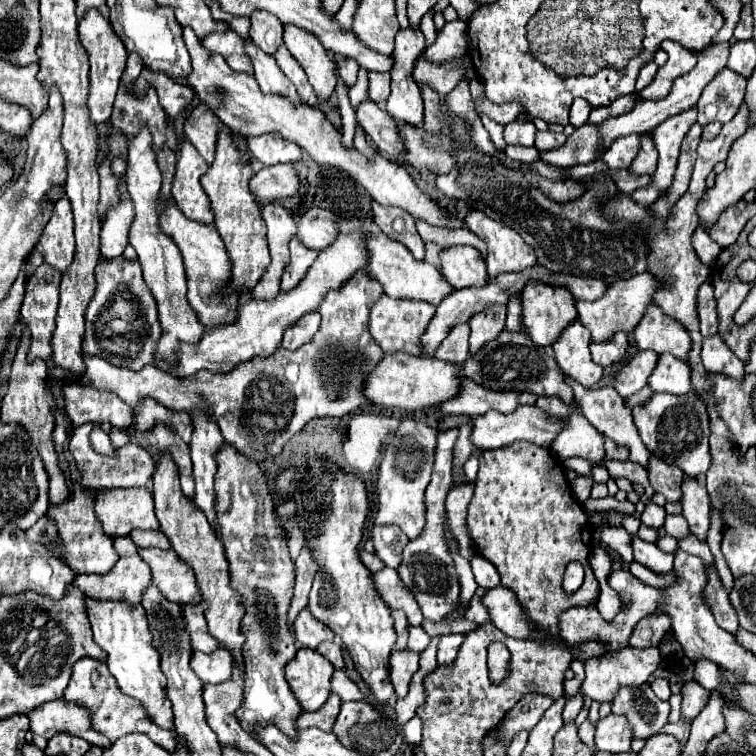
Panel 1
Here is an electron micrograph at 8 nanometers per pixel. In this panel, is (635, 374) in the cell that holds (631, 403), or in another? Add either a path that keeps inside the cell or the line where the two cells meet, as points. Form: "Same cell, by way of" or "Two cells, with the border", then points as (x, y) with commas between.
Two cells, with the border (625, 399), (632, 396), (632, 394), (639, 392), (640, 390), (642, 390), (642, 388), (644, 388), (644, 386), (647, 385)

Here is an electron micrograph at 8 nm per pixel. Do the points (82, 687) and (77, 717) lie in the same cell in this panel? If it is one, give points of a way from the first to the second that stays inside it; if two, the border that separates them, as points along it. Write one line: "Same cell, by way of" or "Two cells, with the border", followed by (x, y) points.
Two cells, with the border (60, 700), (74, 703), (88, 710), (91, 729), (103, 734), (113, 743)

